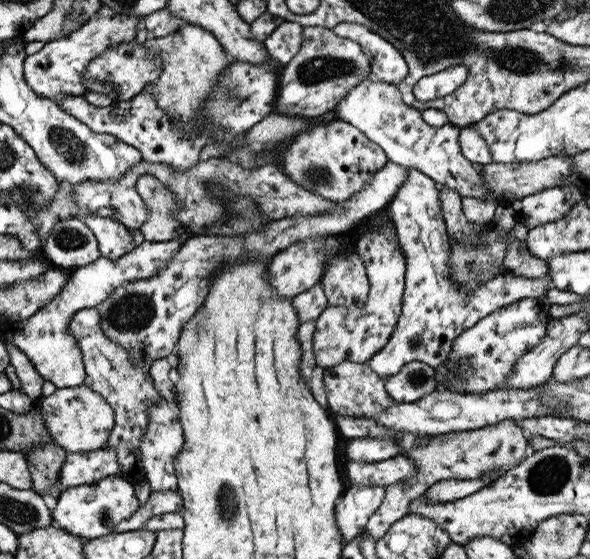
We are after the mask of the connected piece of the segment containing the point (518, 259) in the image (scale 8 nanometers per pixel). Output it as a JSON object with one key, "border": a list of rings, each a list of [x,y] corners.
{"border":[[[514,239],[508,246],[503,258],[507,272],[524,278],[542,278],[547,275],[548,263],[532,256],[527,250],[527,241]]]}

